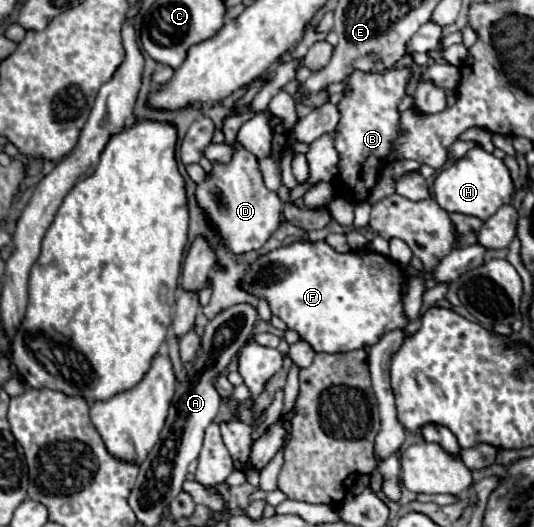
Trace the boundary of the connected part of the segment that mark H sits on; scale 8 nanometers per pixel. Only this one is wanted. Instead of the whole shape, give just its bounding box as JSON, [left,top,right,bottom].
[435,147,515,221]

